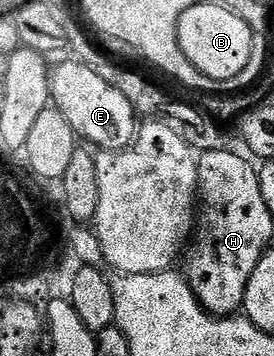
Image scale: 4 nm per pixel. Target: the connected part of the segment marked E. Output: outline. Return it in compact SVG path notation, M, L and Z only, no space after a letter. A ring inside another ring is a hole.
M78 59L63 61L51 69L51 101L54 108L69 119L69 127L73 127L76 138L83 137L88 146L99 151L118 151L131 144L137 132L137 114L135 108L101 75L89 71Z

